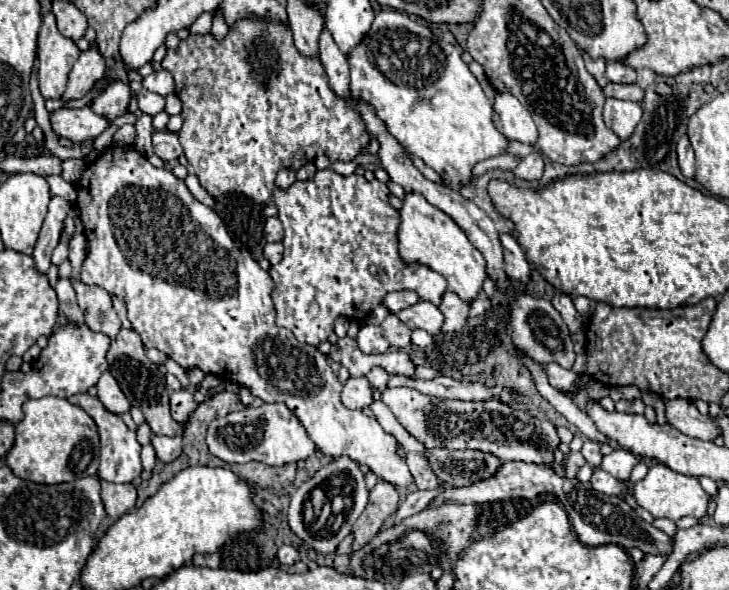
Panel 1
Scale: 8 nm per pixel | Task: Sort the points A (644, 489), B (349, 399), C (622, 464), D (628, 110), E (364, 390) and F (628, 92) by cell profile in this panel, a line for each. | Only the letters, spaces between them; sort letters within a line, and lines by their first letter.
A
B E
C
D
F

